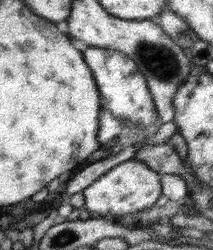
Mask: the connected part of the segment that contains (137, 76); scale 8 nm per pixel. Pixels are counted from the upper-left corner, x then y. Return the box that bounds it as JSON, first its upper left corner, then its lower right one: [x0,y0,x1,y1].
[82,46,158,129]

